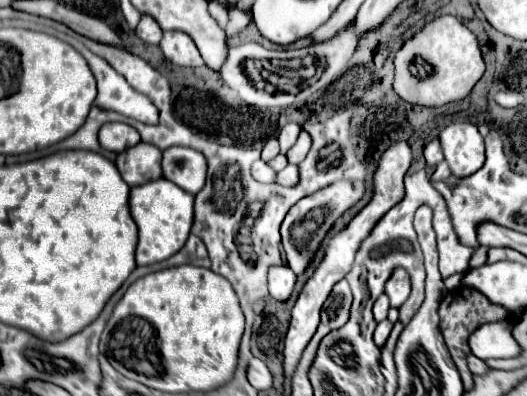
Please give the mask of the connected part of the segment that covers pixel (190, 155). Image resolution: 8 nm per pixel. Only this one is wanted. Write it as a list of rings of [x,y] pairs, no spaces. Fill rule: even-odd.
[[[168,147],[162,151],[162,177],[196,195],[206,183],[206,159],[190,147]]]

